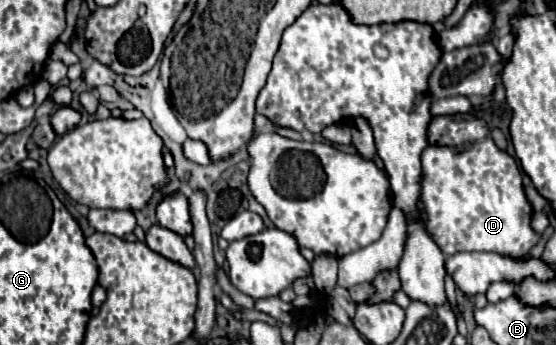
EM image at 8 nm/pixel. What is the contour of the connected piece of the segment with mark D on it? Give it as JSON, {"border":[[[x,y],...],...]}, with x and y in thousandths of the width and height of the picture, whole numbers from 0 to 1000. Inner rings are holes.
{"border":[[[871,400],[827,429],[770,423],[759,441],[759,586],[770,632],[770,672],[802,742],[831,730],[831,719],[838,719],[939,748],[971,701],[971,678],[953,655],[957,597],[942,562],[932,470],[914,441],[899,435],[885,400]]]}

